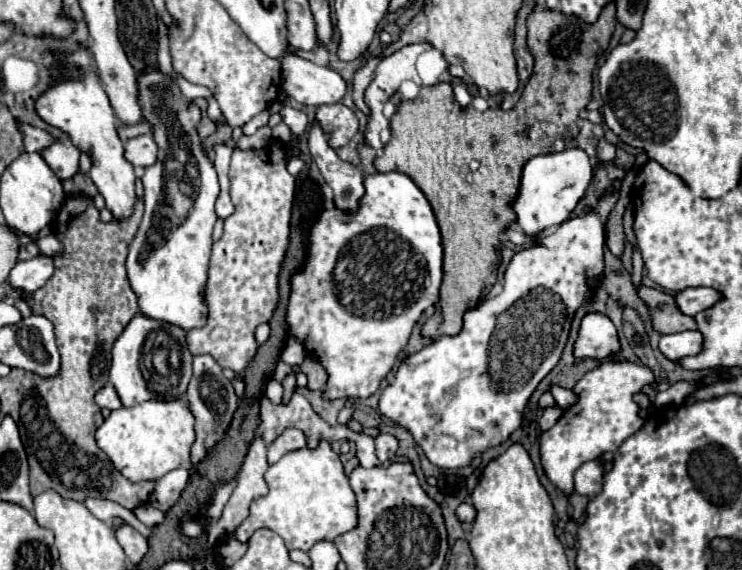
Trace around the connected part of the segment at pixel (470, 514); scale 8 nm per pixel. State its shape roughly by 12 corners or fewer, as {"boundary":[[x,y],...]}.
{"boundary":[[459,504],[455,516],[459,522],[473,522],[475,508]]}

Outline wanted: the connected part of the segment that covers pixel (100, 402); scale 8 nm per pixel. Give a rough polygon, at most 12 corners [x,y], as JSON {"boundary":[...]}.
{"boundary":[[111,384],[95,392],[99,408],[117,410],[121,400]]}

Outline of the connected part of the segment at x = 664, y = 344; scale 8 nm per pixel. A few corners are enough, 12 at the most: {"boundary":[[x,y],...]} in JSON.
{"boundary":[[699,330],[661,334],[659,348],[669,360],[699,352]]}

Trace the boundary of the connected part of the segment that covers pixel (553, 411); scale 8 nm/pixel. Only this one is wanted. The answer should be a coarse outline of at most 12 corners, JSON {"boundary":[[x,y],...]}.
{"boundary":[[559,406],[547,408],[541,414],[539,426],[541,430],[549,430],[559,416],[563,408]]}

